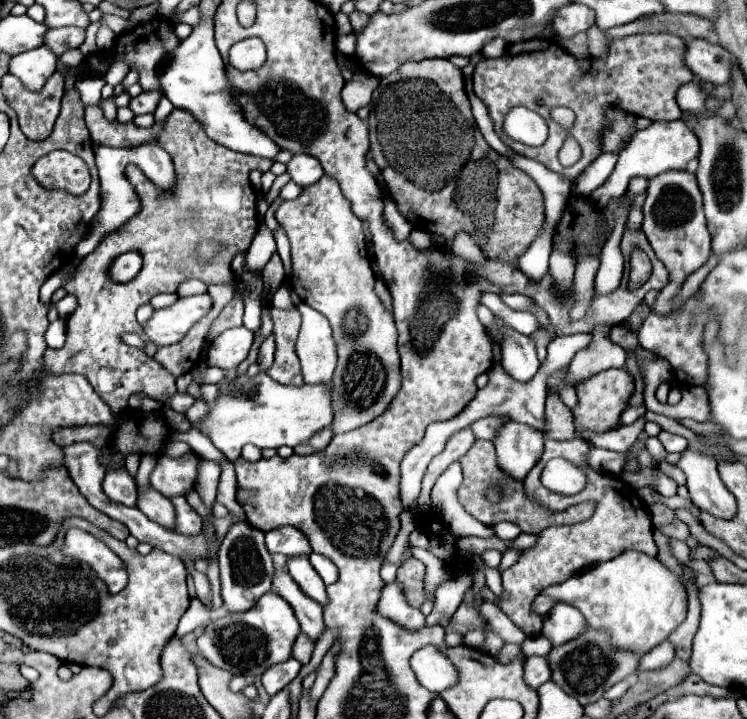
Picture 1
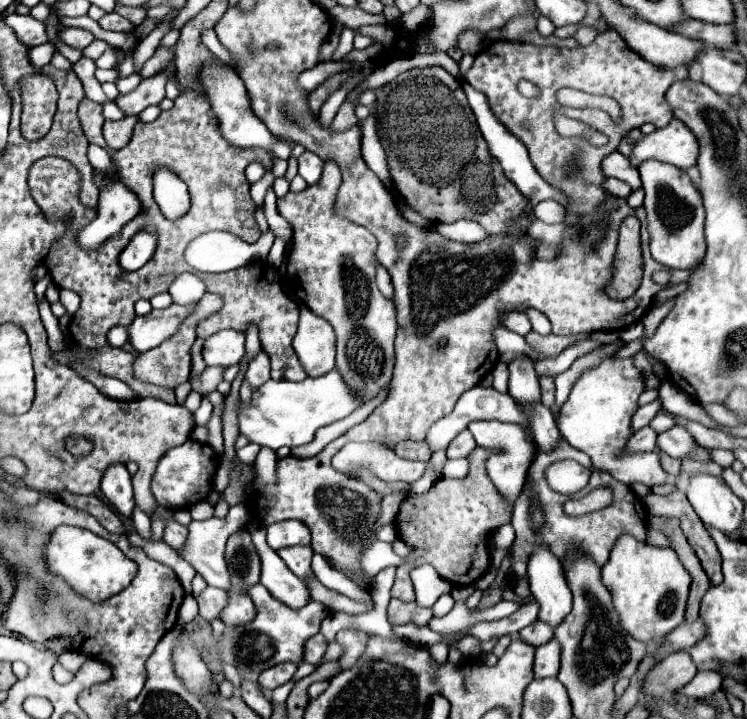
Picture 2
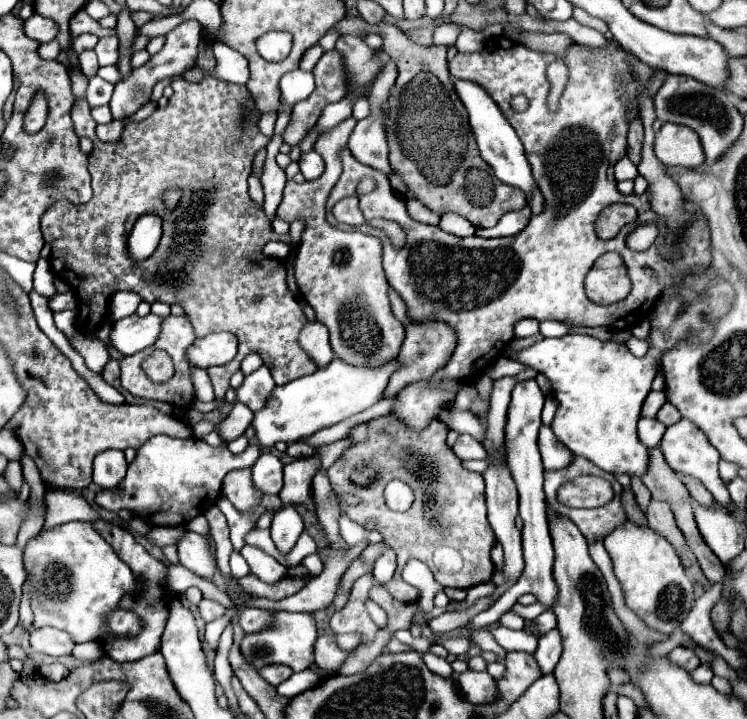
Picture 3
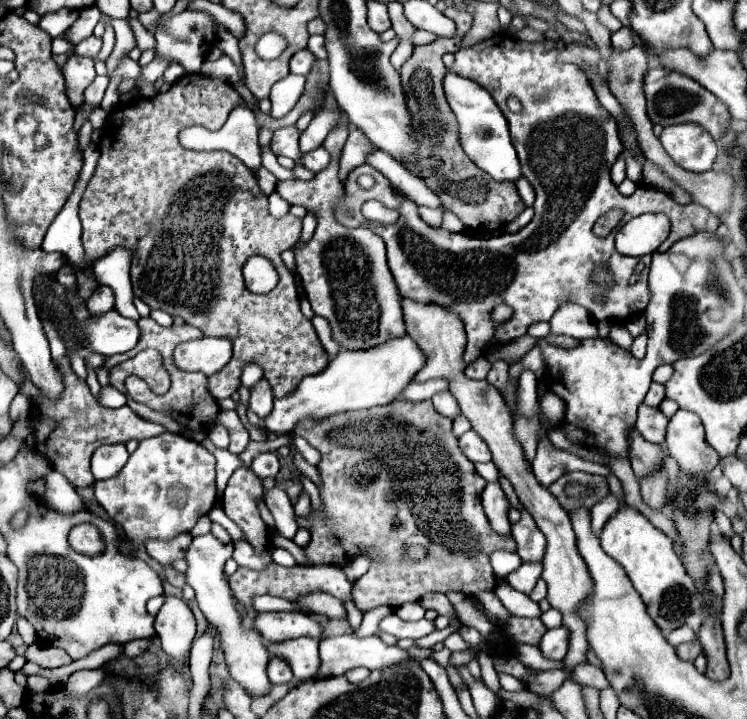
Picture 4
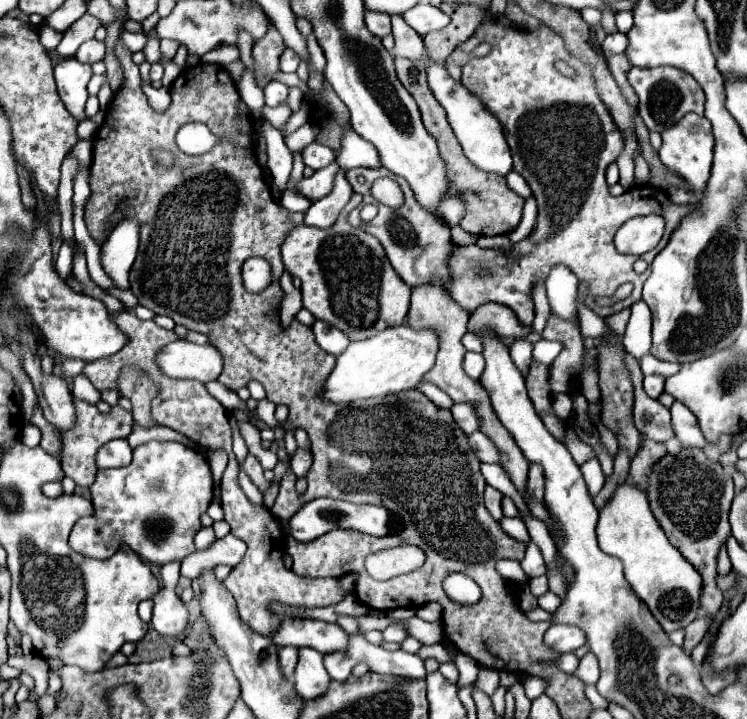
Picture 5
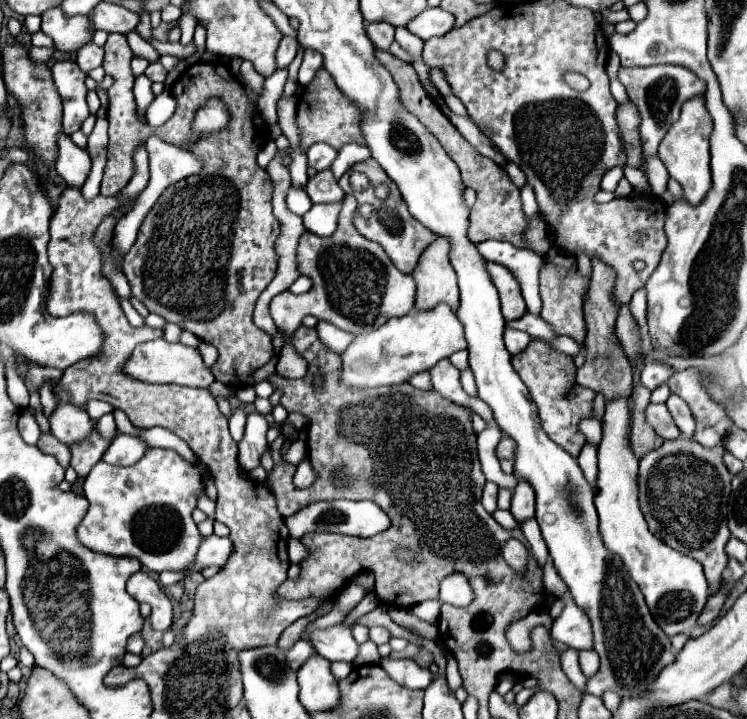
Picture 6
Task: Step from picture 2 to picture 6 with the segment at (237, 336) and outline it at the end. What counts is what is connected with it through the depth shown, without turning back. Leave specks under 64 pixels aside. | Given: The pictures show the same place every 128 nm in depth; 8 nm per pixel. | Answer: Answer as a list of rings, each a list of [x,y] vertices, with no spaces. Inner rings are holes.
[[[164,338],[138,344],[122,370],[126,376],[150,384],[180,384],[180,386],[210,388],[210,384],[214,382],[214,374],[210,372],[210,368],[206,368],[196,348],[188,348],[184,344],[170,344]]]

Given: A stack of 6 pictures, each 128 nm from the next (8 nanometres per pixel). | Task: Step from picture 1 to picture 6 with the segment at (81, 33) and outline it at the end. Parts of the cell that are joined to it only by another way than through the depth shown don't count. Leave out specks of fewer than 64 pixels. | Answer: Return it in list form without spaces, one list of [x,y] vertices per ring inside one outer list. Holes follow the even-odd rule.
[[[90,42],[88,46],[82,46],[78,50],[78,56],[76,56],[76,64],[80,66],[82,72],[90,72],[98,66],[102,66],[102,60],[104,60],[104,48],[96,46],[94,42]]]

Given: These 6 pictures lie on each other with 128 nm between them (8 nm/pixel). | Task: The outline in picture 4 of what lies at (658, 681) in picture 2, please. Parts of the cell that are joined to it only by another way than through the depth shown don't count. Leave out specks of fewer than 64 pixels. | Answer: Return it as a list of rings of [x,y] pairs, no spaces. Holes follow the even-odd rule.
[[[686,642],[686,644],[680,644],[676,648],[676,652],[682,660],[694,660],[702,652],[702,646],[700,646],[700,642]]]

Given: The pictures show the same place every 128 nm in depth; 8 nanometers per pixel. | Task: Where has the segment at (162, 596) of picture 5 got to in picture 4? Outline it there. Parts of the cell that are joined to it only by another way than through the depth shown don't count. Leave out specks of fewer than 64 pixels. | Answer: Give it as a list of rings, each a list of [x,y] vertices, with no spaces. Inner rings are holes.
[[[176,536],[176,540],[168,540],[168,542],[160,542],[160,540],[148,540],[146,550],[148,554],[158,560],[162,566],[172,568],[172,564],[178,558],[184,558],[184,552],[188,548],[188,544],[192,542],[192,536]],[[166,596],[164,606],[156,614],[154,630],[166,654],[172,658],[184,658],[188,656],[192,640],[196,636],[196,620],[182,598]]]

